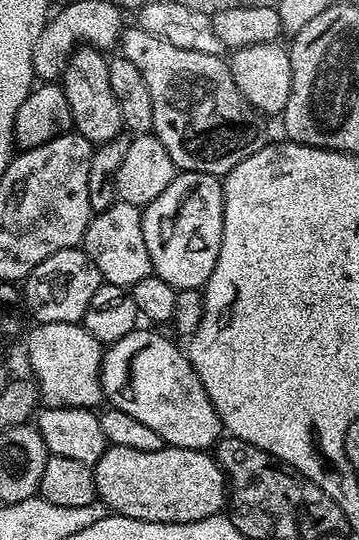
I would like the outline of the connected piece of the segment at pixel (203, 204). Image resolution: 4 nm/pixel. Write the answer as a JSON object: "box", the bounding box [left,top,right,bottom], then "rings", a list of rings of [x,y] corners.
{"box":[141,170,223,291],"rings":[[[185,170],[175,178],[155,200],[142,207],[141,232],[145,232],[145,248],[149,248],[149,260],[154,277],[165,280],[175,291],[202,291],[217,264],[221,252],[221,228],[223,227],[223,183],[216,175]]]}

